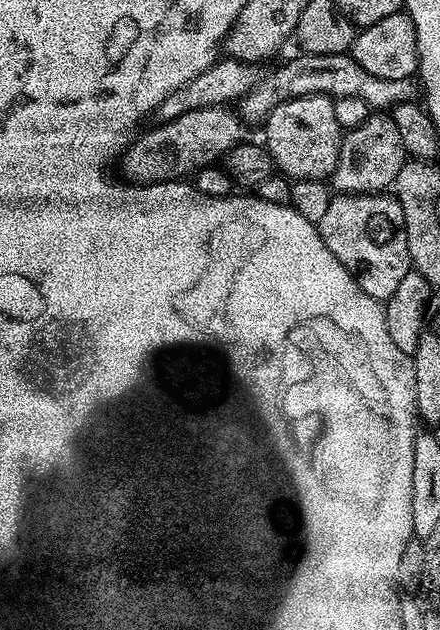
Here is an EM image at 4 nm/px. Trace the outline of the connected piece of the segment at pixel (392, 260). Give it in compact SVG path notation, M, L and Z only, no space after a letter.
M338 193L331 196L328 203L328 211L317 224L318 233L328 243L328 251L344 263L344 267L352 276L354 282L359 285L375 303L385 303L396 291L400 279L412 272L410 256L408 255L408 235L404 227L404 211L400 203L393 195L382 193Z

